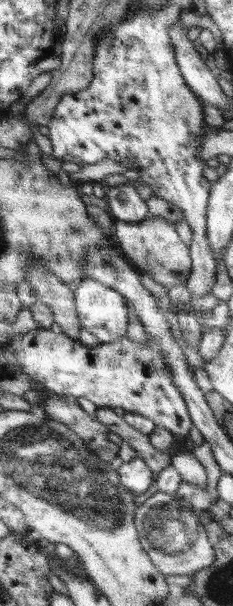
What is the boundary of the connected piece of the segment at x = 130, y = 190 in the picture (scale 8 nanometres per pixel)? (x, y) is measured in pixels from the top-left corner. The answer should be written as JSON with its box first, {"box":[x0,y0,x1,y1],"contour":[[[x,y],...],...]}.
{"box":[105,184,148,222],"contour":[[[131,184],[111,186],[105,197],[116,220],[139,222],[147,219],[148,205]]]}

